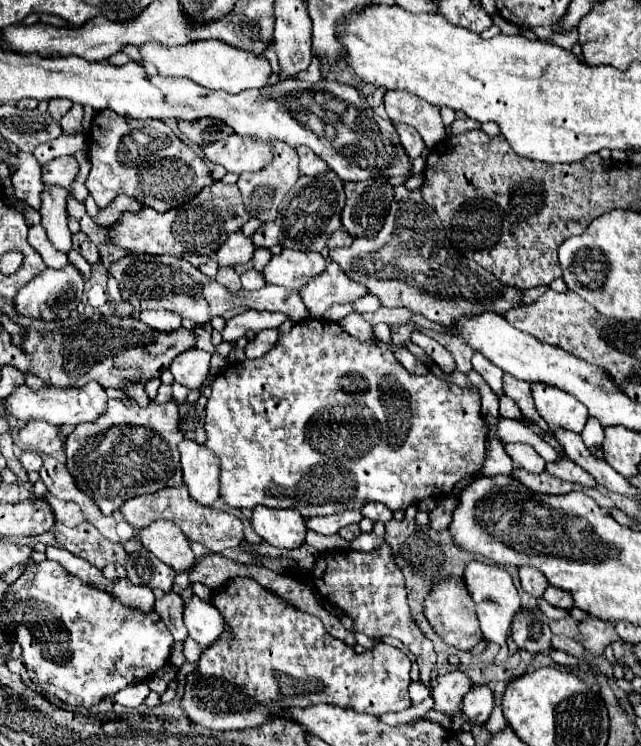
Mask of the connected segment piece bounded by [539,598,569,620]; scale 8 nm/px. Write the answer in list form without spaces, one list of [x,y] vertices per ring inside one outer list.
[[[539,598],[539,608],[545,612],[545,616],[549,616],[549,618],[553,618],[553,620],[559,620],[559,618],[567,618],[567,616],[569,616],[569,610],[551,606],[551,604],[547,604],[543,598]]]

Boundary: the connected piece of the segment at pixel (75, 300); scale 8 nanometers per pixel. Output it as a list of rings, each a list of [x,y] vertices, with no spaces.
[[[69,262],[63,268],[45,268],[43,274],[35,276],[29,284],[25,284],[25,288],[21,288],[21,292],[17,294],[15,302],[17,302],[17,312],[23,316],[35,316],[35,318],[43,318],[45,322],[53,320],[53,318],[67,318],[71,310],[77,308],[77,304],[81,302],[81,296],[85,292],[85,278],[83,274]]]

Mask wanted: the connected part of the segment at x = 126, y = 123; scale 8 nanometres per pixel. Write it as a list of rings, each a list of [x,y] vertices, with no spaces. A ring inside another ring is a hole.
[[[109,110],[97,112],[89,132],[89,158],[93,168],[87,178],[87,190],[95,198],[99,208],[105,208],[117,194],[125,194],[135,200],[141,200],[143,206],[151,206],[159,212],[167,212],[185,204],[187,200],[197,196],[201,188],[213,182],[211,170],[205,164],[205,160],[189,144],[179,140],[165,122],[153,120],[153,118],[135,120],[135,118],[117,116],[115,112],[109,112]]]

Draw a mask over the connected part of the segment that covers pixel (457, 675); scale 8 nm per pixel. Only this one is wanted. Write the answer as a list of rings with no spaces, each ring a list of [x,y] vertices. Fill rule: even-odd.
[[[449,672],[437,678],[437,684],[431,692],[435,698],[437,712],[449,712],[453,716],[453,730],[461,730],[461,716],[457,716],[457,708],[461,708],[463,696],[469,692],[471,680],[463,672]]]

